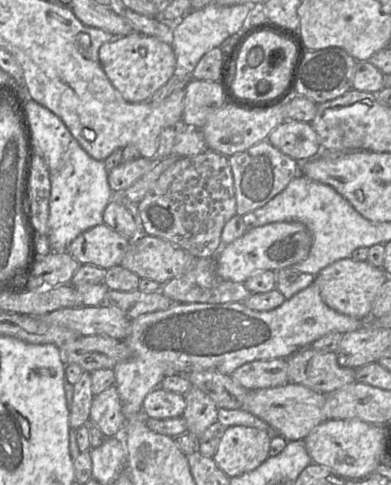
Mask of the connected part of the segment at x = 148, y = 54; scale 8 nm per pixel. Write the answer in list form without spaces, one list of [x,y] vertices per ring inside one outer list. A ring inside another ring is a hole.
[[[134,31],[104,43],[99,49],[99,60],[114,88],[130,103],[150,99],[174,75],[176,67],[176,56],[168,39]]]

